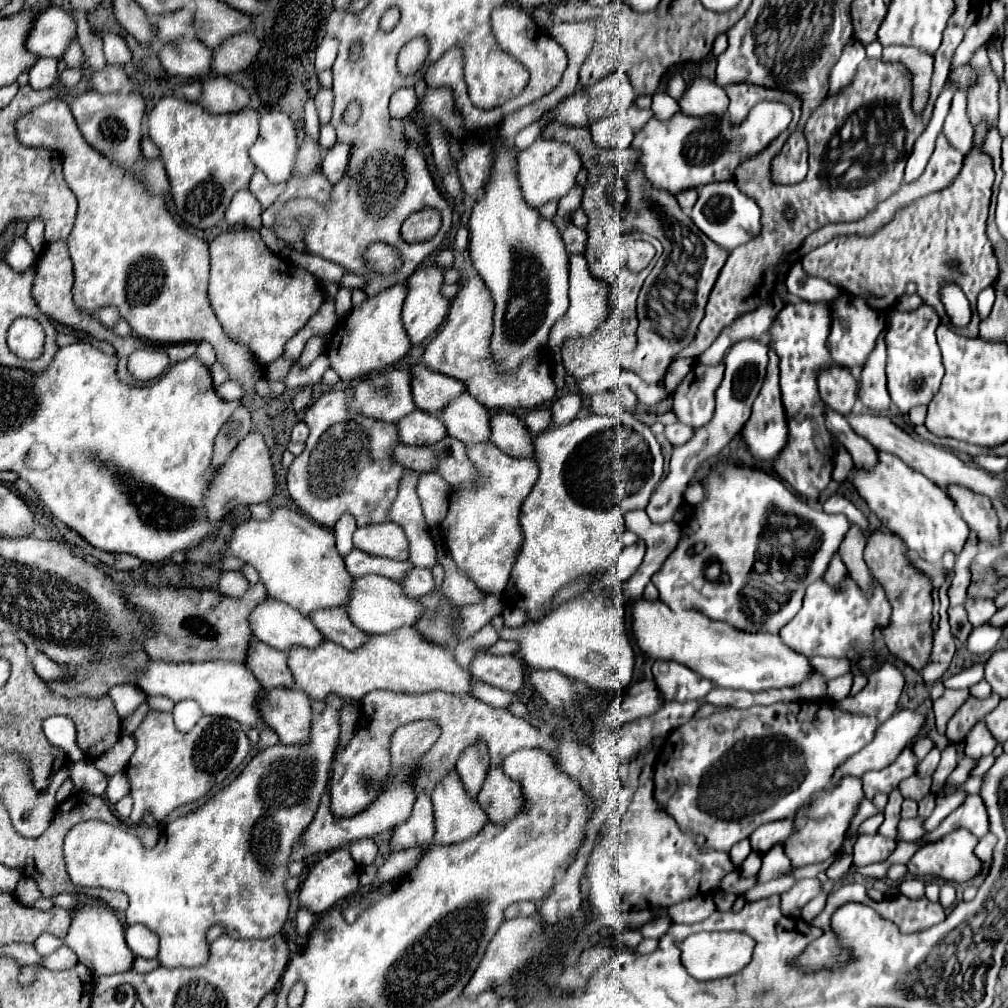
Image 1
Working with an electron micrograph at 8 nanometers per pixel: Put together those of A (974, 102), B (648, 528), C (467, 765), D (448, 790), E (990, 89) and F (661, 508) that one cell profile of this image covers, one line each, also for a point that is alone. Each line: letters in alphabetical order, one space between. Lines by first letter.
A E
B
C
D
F

